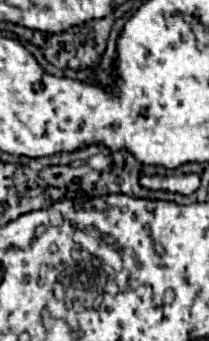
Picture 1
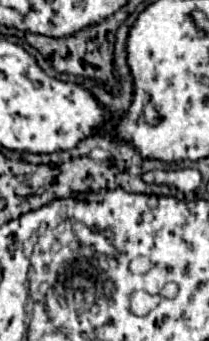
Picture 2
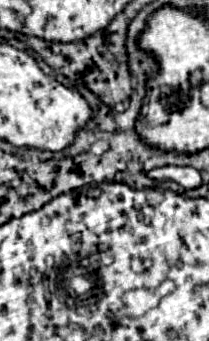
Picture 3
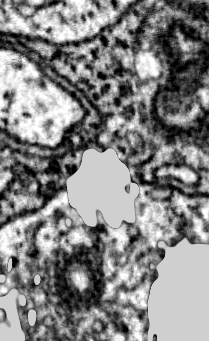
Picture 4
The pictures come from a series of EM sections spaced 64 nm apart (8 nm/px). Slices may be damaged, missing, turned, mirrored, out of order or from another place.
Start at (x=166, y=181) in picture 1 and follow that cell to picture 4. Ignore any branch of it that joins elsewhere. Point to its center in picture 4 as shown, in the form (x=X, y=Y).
(x=187, y=176)

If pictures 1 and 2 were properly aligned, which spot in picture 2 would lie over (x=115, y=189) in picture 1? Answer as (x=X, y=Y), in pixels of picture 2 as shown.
(x=115, y=189)

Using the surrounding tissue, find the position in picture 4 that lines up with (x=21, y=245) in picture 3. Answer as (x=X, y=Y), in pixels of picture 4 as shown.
(x=21, y=245)

